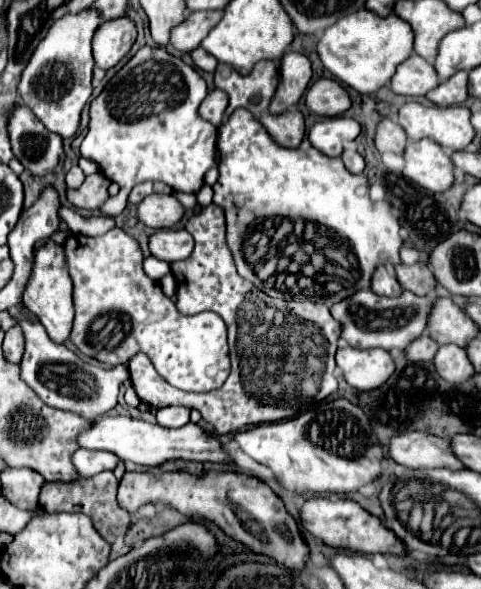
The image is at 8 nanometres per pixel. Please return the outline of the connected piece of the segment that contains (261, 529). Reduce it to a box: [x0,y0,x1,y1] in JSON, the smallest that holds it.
[117,471,307,571]

